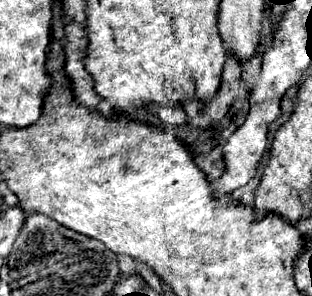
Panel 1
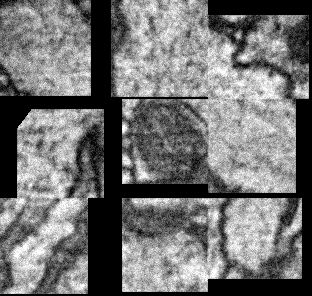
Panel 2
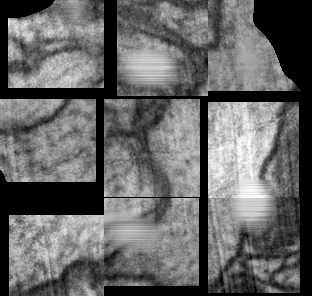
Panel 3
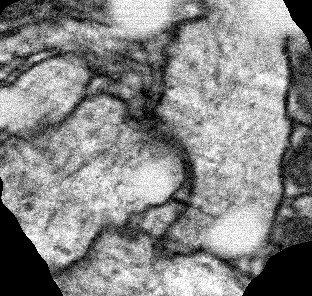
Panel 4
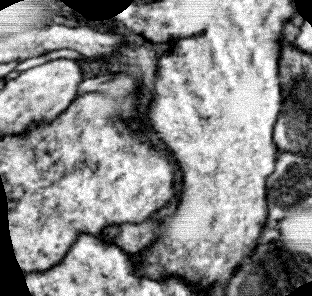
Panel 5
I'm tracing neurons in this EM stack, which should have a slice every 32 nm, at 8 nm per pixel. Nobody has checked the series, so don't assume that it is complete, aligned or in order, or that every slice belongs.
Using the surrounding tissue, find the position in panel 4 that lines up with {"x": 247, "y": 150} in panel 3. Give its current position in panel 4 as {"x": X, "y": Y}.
{"x": 263, "y": 90}

